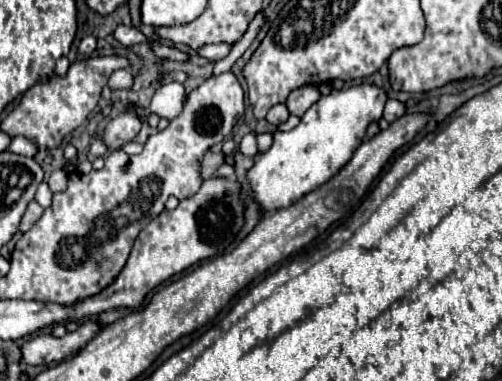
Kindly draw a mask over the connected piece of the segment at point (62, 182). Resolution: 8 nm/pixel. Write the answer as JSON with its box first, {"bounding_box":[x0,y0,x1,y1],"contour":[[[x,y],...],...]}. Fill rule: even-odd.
{"bounding_box":[47,170,67,192],"contour":[[[55,170],[55,172],[49,176],[47,184],[49,184],[51,192],[63,192],[63,190],[67,188],[67,172],[63,172],[63,170]]]}

